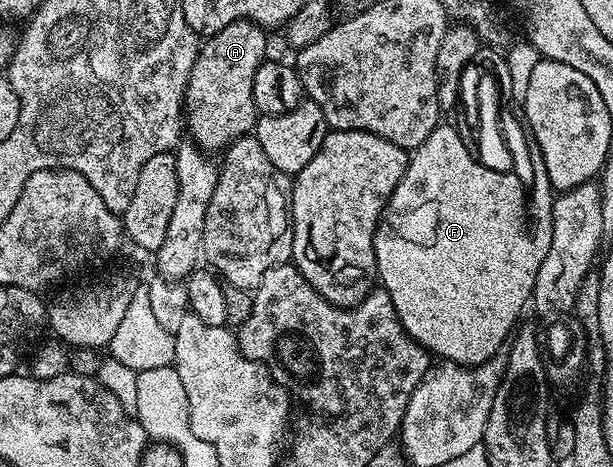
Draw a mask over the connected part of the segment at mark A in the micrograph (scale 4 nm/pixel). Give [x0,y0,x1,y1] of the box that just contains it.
[184,20,267,154]

